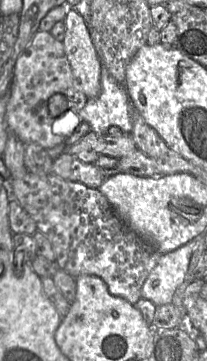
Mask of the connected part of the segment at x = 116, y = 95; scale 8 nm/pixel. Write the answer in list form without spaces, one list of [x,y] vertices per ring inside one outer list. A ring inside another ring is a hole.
[[[102,65],[101,91],[97,97],[88,98],[81,110],[82,120],[87,122],[91,131],[107,134],[109,127],[116,126],[130,134],[132,122],[130,100],[123,86],[119,85]]]

